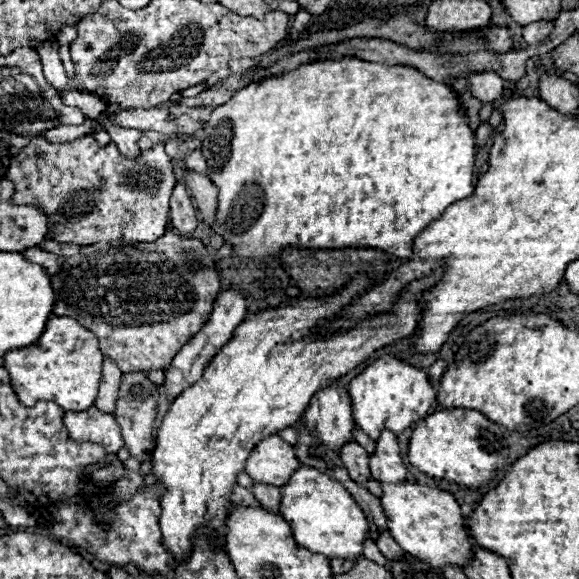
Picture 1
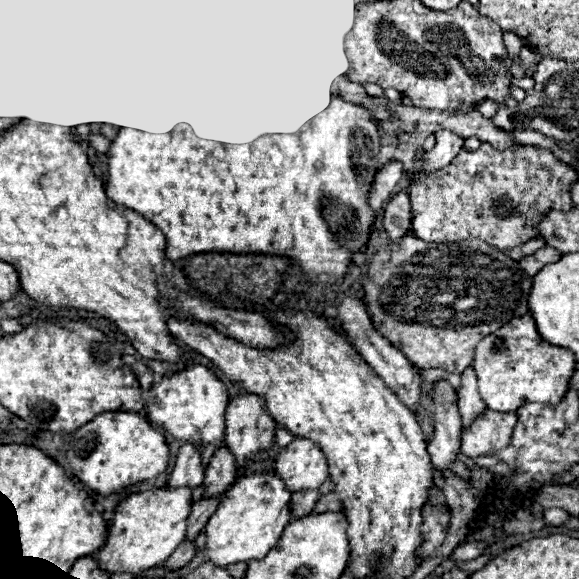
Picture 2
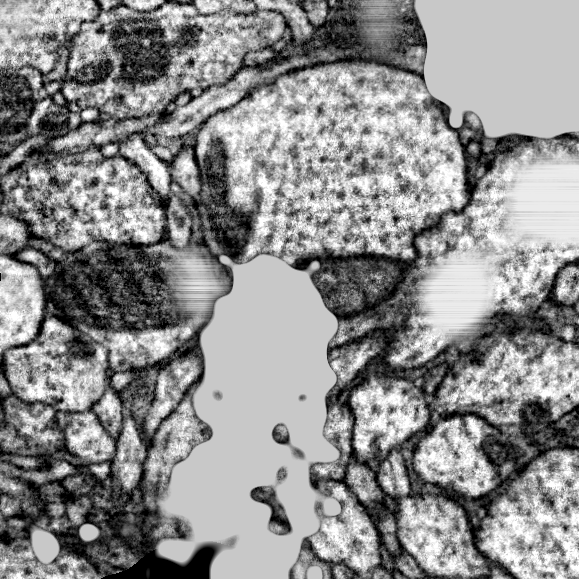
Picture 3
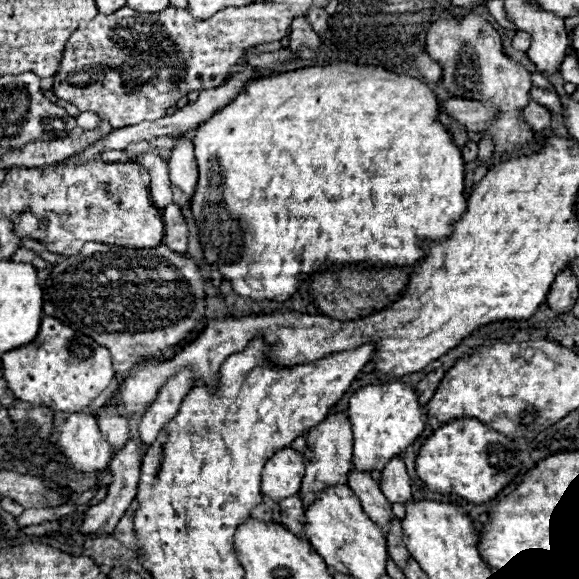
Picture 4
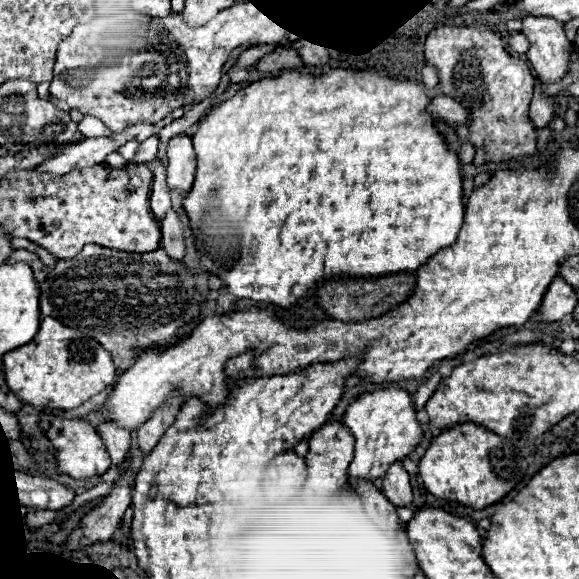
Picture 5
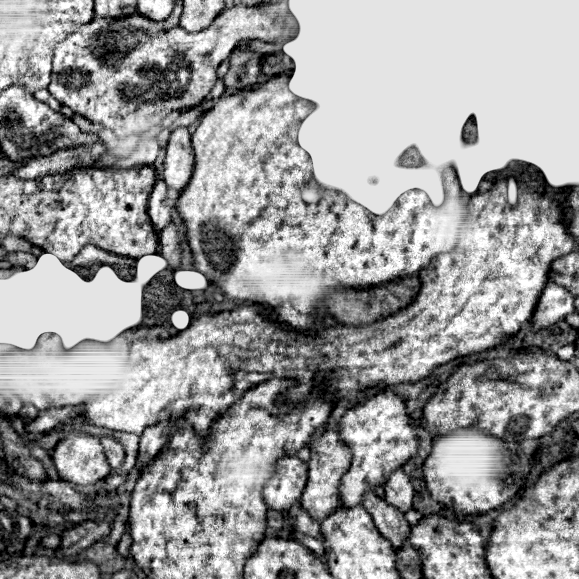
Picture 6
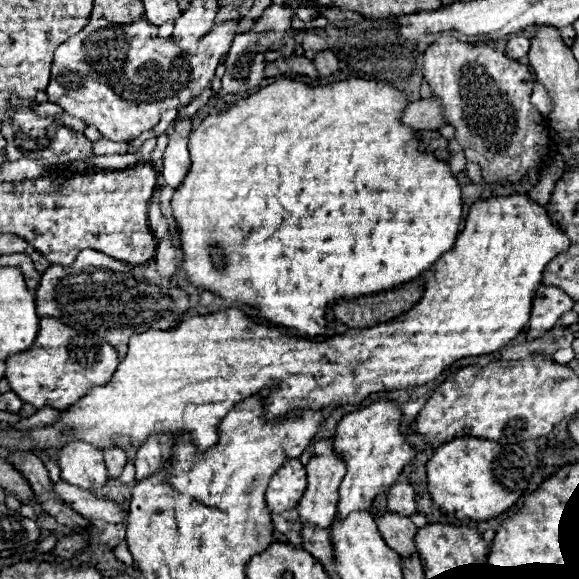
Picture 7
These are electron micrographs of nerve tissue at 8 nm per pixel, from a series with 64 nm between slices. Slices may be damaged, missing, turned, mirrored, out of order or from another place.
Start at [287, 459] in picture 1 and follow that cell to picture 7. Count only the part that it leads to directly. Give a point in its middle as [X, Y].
[286, 489]

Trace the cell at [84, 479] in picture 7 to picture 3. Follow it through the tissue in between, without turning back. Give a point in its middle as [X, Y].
[86, 438]

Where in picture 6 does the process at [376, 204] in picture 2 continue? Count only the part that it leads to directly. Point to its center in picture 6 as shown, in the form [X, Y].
[178, 169]

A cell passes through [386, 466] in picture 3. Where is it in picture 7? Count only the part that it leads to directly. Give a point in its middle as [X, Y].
[401, 499]

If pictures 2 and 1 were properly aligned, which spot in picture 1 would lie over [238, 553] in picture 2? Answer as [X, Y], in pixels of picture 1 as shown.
[340, 553]

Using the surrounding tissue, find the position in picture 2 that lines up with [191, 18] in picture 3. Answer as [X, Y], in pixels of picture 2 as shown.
[387, 18]

